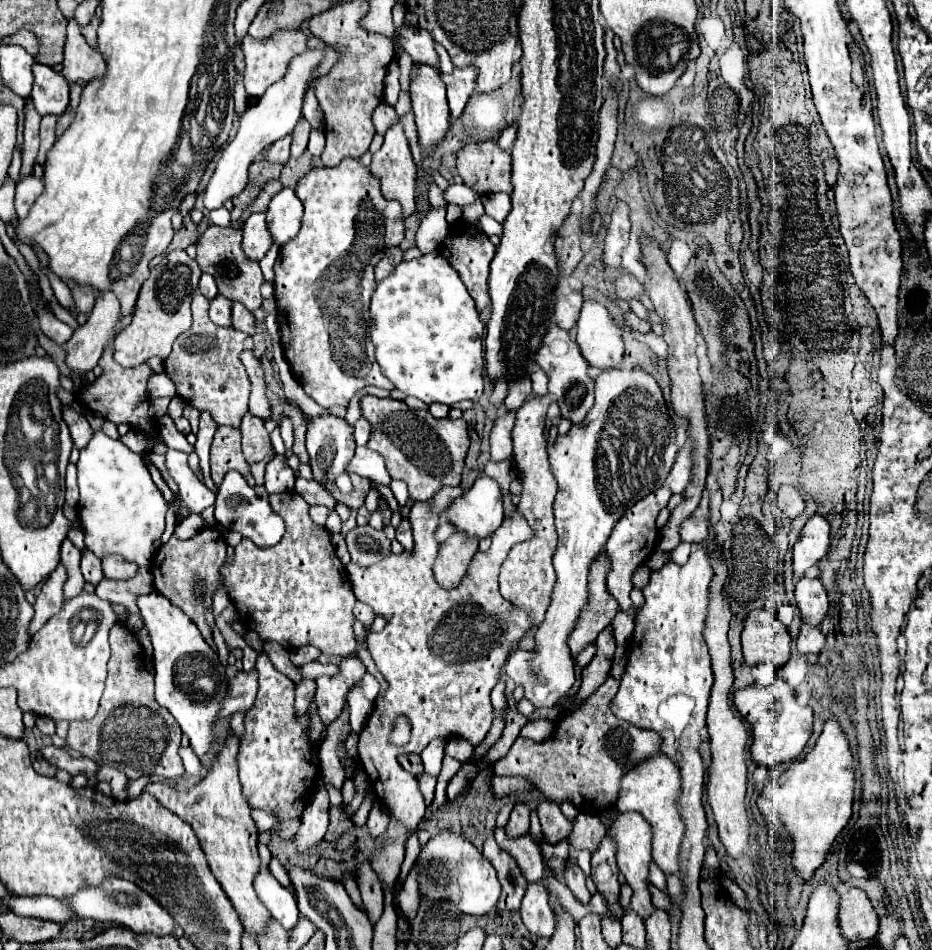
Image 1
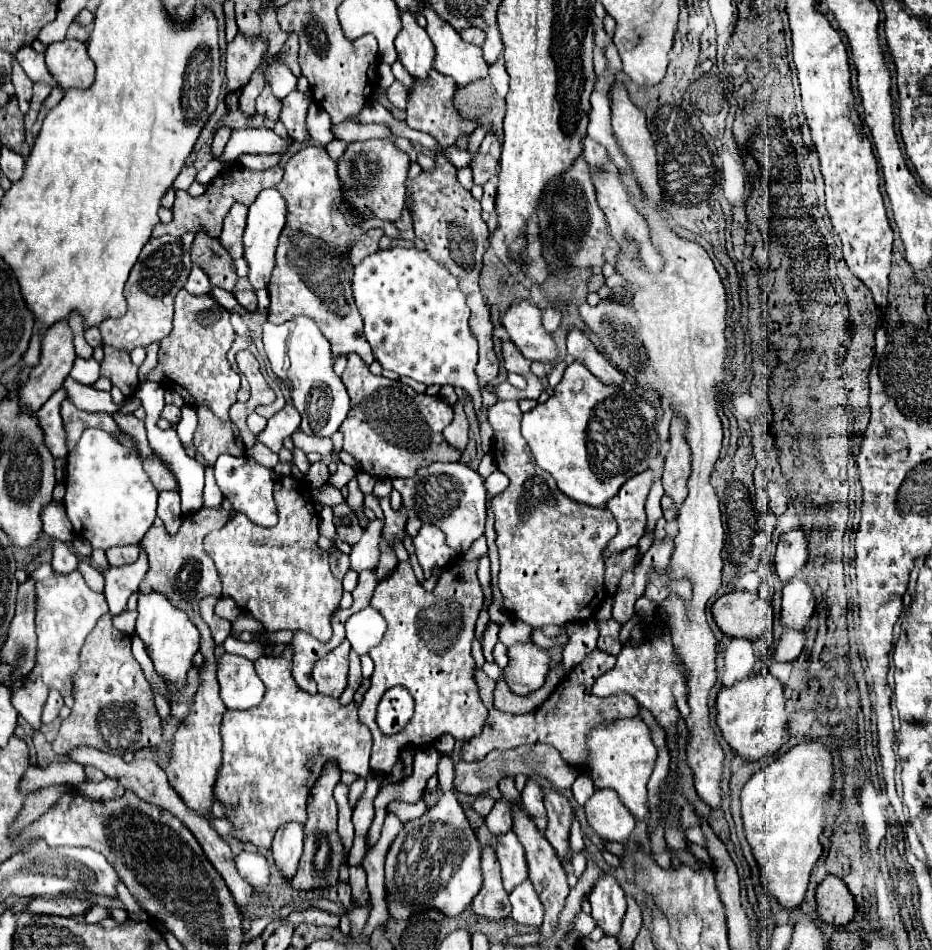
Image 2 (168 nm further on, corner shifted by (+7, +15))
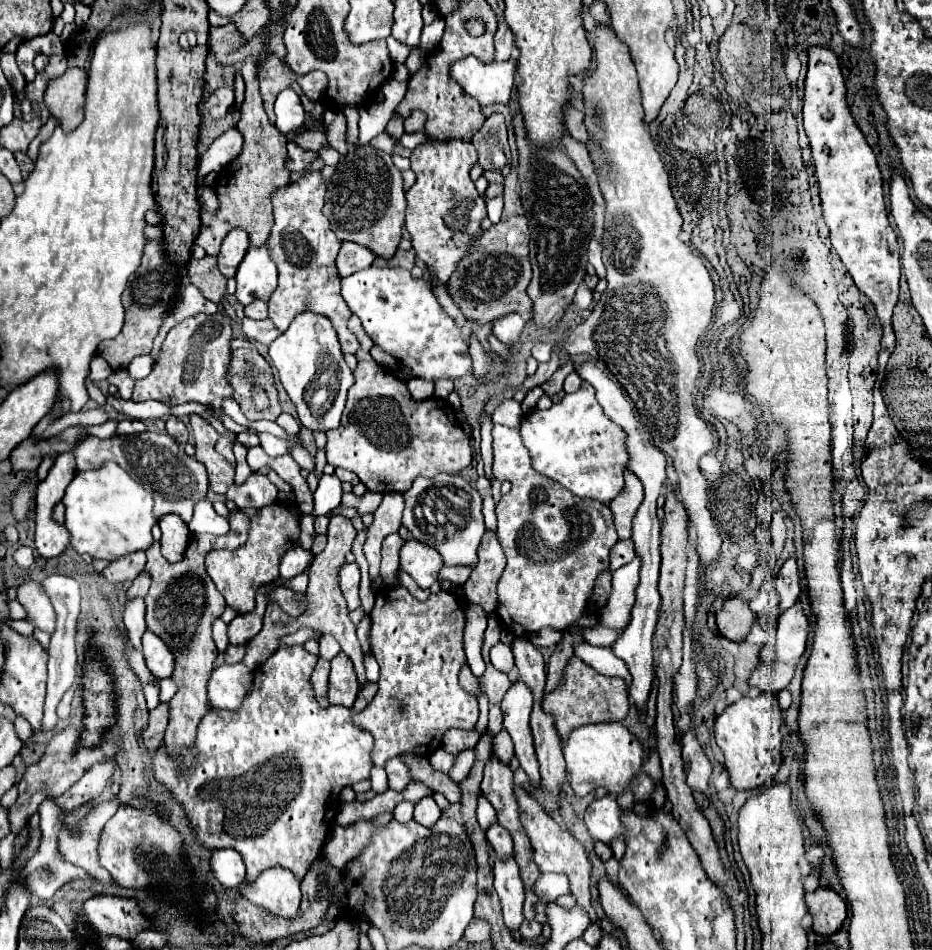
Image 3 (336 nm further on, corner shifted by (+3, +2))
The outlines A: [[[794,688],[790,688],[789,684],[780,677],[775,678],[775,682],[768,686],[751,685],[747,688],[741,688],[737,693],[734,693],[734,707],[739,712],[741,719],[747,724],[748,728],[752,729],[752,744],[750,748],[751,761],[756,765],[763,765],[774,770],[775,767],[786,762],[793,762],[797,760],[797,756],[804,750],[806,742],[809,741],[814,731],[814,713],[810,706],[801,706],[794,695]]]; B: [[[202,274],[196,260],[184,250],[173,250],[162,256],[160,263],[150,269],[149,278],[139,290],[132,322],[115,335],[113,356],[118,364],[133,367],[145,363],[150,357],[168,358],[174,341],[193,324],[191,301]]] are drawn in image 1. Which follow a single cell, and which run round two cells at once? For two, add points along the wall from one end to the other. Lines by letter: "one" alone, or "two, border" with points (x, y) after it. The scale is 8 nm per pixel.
A: one
B: one

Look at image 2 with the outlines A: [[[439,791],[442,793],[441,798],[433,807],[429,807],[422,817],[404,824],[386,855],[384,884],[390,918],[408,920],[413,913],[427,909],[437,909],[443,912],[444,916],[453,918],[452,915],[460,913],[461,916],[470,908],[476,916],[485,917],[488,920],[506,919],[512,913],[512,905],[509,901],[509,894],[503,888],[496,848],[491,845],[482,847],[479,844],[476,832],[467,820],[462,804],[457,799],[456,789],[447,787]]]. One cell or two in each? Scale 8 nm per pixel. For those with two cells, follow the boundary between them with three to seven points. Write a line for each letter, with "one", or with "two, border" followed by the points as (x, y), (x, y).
A: two, border (482, 847), (480, 851), (480, 866), (483, 880), (478, 892), (472, 898), (470, 907)

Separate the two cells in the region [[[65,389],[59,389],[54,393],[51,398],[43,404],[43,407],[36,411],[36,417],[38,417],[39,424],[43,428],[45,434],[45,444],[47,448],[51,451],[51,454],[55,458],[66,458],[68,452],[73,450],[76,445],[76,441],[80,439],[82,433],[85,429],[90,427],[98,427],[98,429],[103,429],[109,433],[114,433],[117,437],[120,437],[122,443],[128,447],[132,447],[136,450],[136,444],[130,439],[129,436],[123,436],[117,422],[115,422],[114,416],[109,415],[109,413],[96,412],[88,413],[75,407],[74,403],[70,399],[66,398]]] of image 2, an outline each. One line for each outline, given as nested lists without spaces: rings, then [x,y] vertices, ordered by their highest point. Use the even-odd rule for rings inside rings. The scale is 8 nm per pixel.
[[[59,389],[51,398],[36,411],[39,424],[45,434],[45,444],[55,458],[66,458],[68,455],[67,432],[65,431],[63,418],[60,415],[60,406],[66,399],[65,389]]]
[[[66,398],[61,403],[60,415],[63,418],[64,428],[68,435],[69,451],[73,450],[76,441],[80,439],[85,429],[90,427],[98,427],[98,429],[114,433],[114,435],[120,437],[123,444],[136,450],[136,444],[129,436],[123,436],[117,426],[117,422],[115,422],[114,416],[109,415],[109,413],[88,413],[87,411],[83,411],[83,409],[75,407],[74,403]]]

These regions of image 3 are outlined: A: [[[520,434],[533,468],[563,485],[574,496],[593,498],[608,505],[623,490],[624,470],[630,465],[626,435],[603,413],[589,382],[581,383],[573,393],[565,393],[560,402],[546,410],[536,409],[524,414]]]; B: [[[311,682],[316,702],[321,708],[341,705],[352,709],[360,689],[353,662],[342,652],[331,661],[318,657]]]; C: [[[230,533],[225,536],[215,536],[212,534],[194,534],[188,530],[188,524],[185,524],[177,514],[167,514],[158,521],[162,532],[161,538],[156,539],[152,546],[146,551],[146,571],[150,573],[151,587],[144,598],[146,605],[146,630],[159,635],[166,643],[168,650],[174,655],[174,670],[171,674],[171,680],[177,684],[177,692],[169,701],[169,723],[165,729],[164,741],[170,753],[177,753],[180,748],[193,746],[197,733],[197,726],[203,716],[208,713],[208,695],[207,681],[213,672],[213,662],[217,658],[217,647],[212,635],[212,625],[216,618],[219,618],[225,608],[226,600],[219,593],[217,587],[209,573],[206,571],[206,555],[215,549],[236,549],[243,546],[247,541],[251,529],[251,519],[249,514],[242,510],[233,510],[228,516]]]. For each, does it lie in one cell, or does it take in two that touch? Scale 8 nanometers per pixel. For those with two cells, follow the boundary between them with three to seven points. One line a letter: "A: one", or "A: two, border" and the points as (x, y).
A: one
B: two, border (330, 661), (326, 694), (330, 704)
C: two, border (191, 534), (182, 557), (174, 562), (169, 561), (160, 553), (158, 539)

